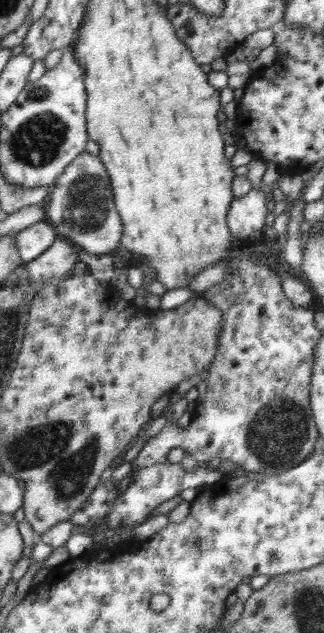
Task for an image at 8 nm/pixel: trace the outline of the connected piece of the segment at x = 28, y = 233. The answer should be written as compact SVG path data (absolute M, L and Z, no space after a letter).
M43 220L16 233L17 248L20 249L20 258L25 264L39 258L45 249L49 249L49 246L56 242L55 232L53 227Z

